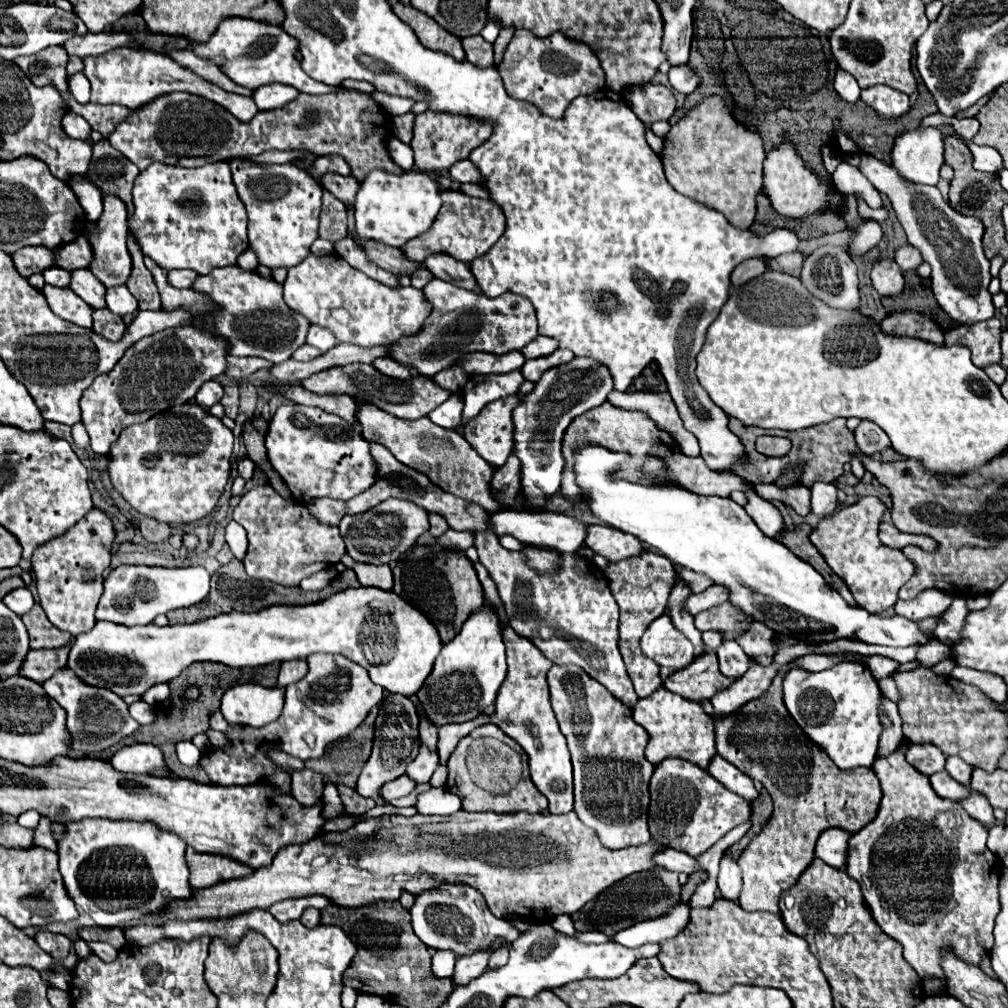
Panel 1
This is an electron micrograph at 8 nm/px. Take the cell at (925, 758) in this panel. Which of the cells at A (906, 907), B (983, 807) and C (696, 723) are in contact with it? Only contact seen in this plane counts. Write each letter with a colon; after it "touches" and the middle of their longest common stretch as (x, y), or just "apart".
A: touches (912, 765)
B: apart
C: apart

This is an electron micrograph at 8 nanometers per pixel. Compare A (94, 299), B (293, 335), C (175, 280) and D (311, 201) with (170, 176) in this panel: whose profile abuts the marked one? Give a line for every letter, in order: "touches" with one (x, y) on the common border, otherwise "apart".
A: apart
B: touches (216, 268)
C: touches (183, 269)
D: touches (241, 202)

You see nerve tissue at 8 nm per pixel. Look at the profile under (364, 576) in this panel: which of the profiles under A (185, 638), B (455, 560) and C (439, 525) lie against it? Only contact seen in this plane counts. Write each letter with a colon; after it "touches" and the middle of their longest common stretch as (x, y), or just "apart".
A: touches (376, 587)
B: touches (392, 577)
C: apart

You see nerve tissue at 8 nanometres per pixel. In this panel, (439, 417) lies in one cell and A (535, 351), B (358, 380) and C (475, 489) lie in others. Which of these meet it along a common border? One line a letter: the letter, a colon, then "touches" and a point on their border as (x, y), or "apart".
A: apart
B: touches (440, 404)
C: touches (440, 426)

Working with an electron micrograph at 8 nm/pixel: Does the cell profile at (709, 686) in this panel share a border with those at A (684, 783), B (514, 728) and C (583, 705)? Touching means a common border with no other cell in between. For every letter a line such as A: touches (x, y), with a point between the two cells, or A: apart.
A: apart
B: apart
C: apart

